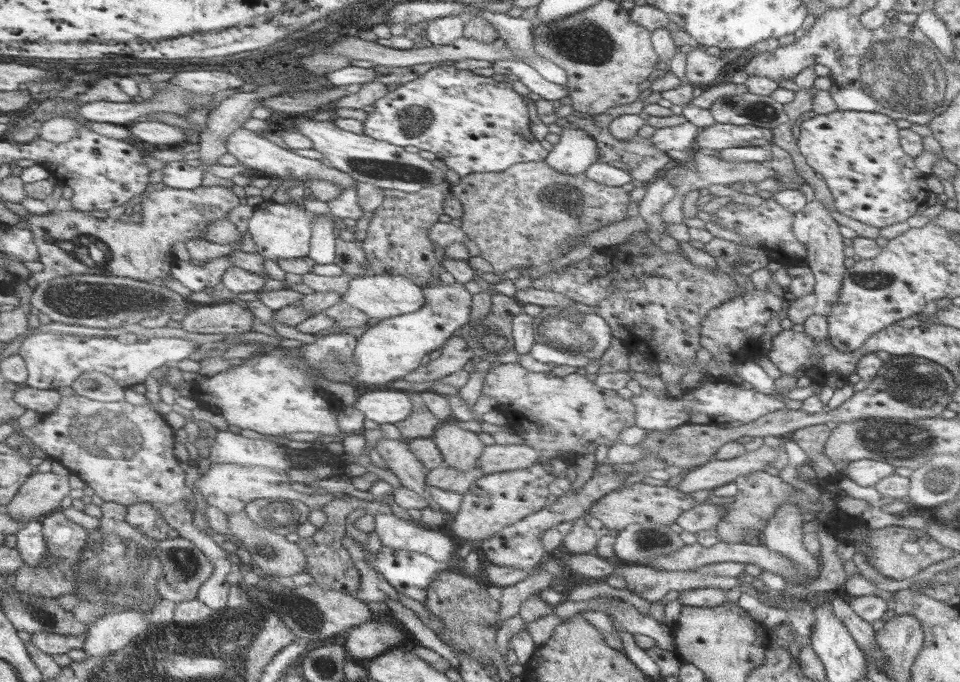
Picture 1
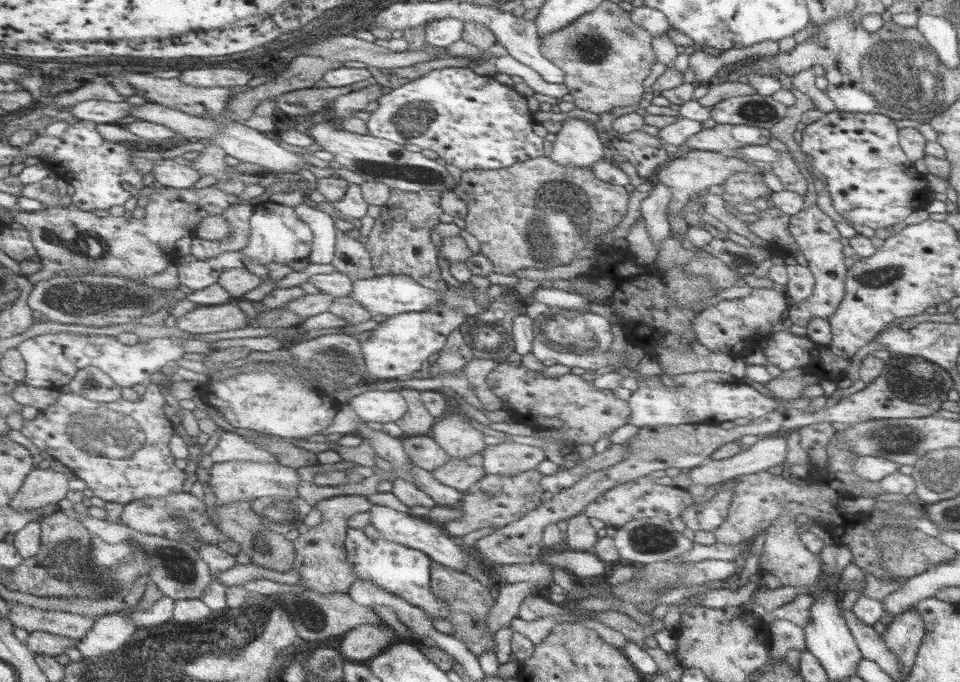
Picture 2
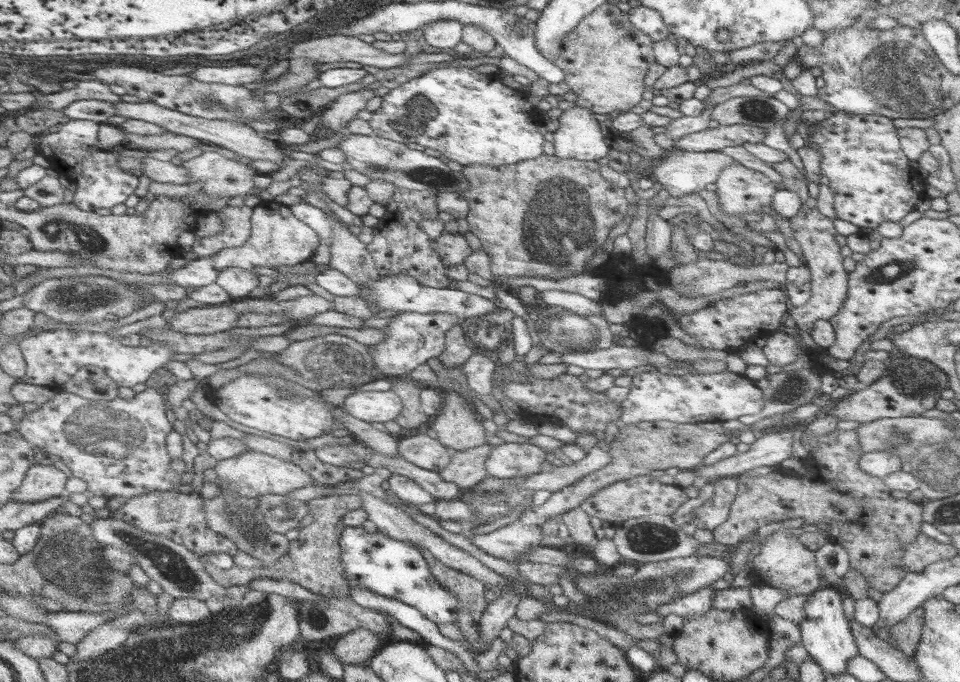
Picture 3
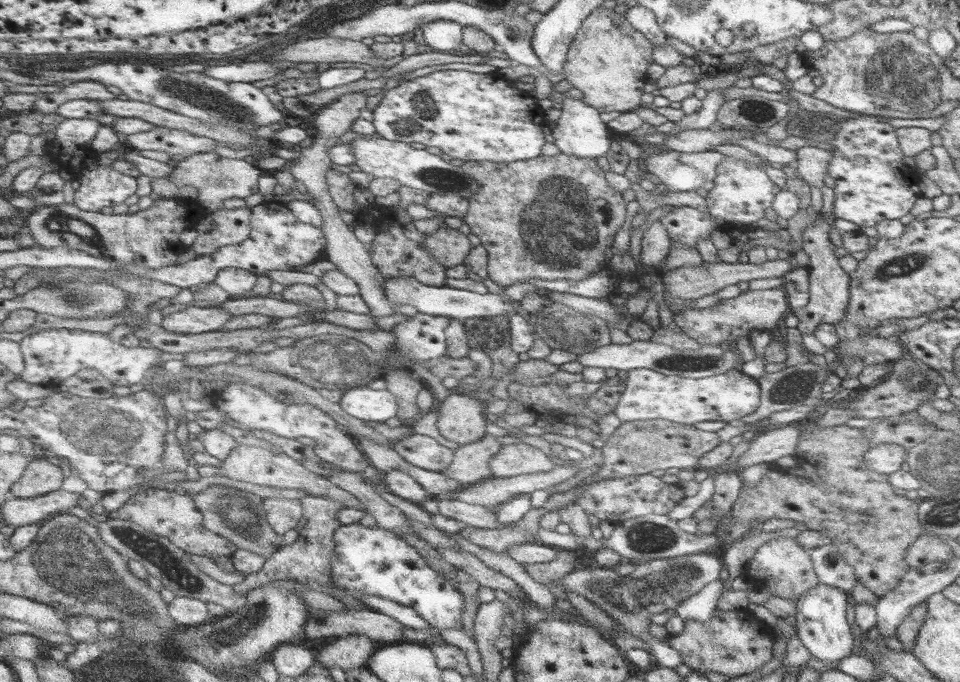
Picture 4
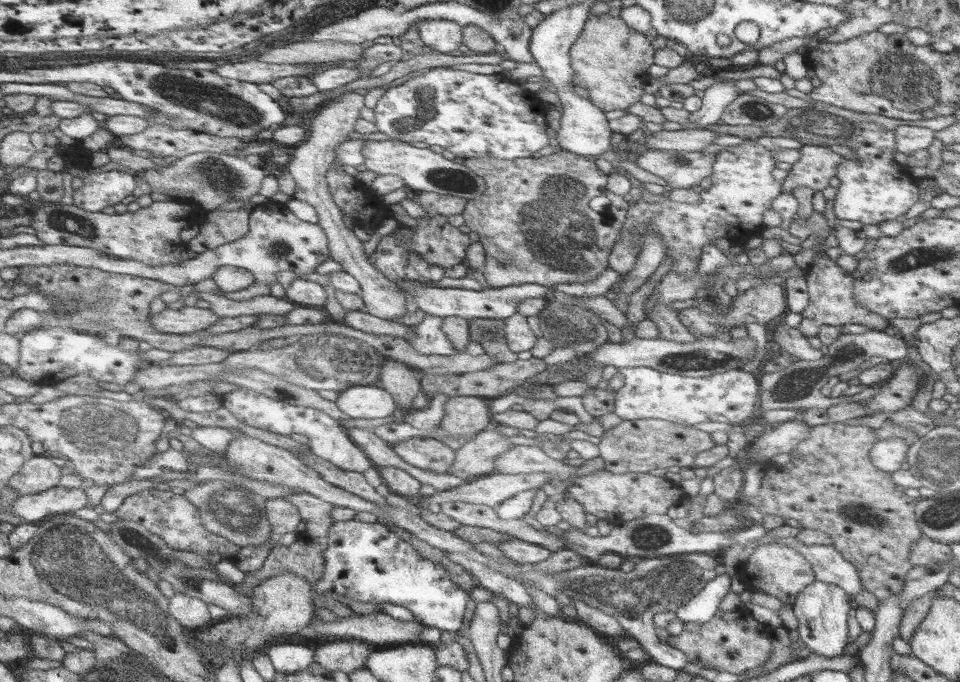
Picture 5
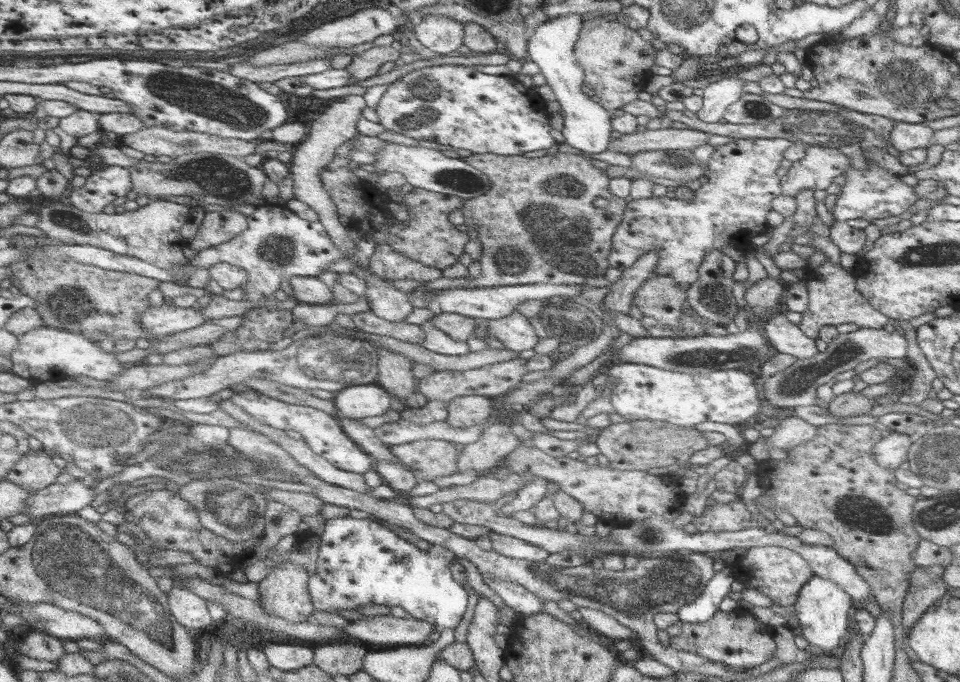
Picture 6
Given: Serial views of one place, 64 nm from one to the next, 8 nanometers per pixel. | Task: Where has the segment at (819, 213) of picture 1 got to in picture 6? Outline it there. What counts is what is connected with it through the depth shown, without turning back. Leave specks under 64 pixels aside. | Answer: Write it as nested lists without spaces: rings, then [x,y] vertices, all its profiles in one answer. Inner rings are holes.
[[[825,261],[819,268],[814,269],[814,276],[808,278],[809,294],[808,309],[803,313],[802,322],[798,325],[801,332],[814,340],[819,338],[822,326],[837,327],[841,324],[855,324],[862,328],[883,328],[889,318],[875,310],[857,291],[855,276],[846,272],[840,265]]]

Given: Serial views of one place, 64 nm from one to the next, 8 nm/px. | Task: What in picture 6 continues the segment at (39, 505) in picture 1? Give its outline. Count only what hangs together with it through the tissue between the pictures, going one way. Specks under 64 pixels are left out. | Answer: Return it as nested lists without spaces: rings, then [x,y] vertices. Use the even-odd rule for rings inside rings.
[[[44,448],[40,450],[30,450],[26,458],[22,458],[16,468],[8,474],[8,480],[22,488],[30,490],[42,490],[58,482],[65,469],[60,468],[54,460],[52,454]]]

